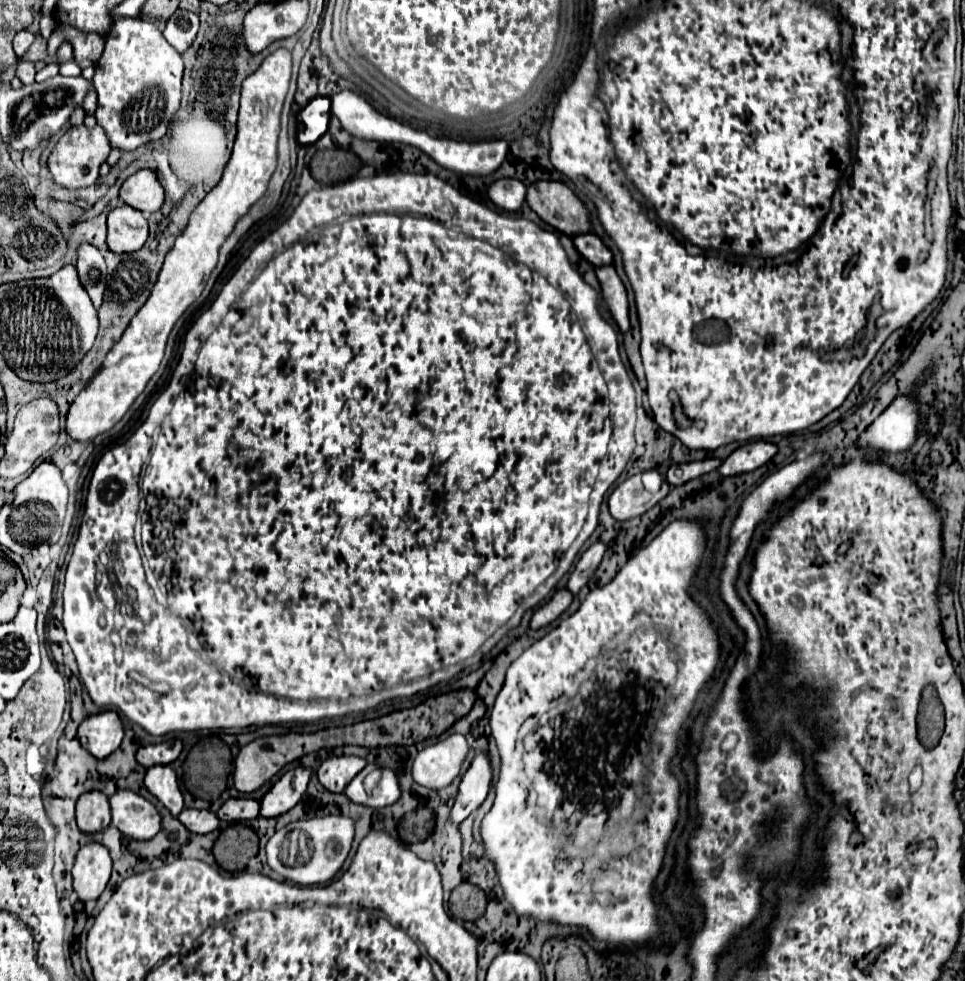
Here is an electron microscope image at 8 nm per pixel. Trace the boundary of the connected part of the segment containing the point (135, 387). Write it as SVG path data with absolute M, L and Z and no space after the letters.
M277 48L261 66L243 82L241 108L237 122L237 138L233 154L223 170L219 184L205 196L195 208L187 228L177 238L173 250L169 250L163 270L151 290L145 306L133 316L121 340L109 350L107 358L91 382L81 390L69 408L67 434L75 440L93 440L97 434L111 430L123 414L131 408L135 398L145 390L145 384L157 372L167 336L183 312L201 296L203 286L217 264L219 246L231 234L235 222L255 204L267 190L267 182L277 166L277 136L279 114L289 88L291 78L291 52Z

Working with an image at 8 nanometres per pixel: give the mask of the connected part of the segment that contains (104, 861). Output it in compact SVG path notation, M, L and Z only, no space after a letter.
M89 842L87 846L81 846L71 874L73 888L79 894L79 900L97 900L111 876L111 856L107 846L99 842Z

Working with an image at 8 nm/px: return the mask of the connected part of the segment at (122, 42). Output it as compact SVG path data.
M141 18L115 20L115 26L111 28L111 34L105 40L105 50L95 66L95 76L93 76L93 86L99 98L95 118L97 124L107 132L111 148L129 152L129 150L137 150L147 142L157 142L167 134L169 124L173 122L179 110L181 76L183 76L183 60L179 52L171 48L171 44L163 38L163 34L157 30L153 22Z

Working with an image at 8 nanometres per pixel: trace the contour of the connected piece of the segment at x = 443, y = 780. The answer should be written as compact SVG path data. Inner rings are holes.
M449 734L445 740L423 748L413 762L413 780L433 790L449 786L459 776L467 750L463 734Z

